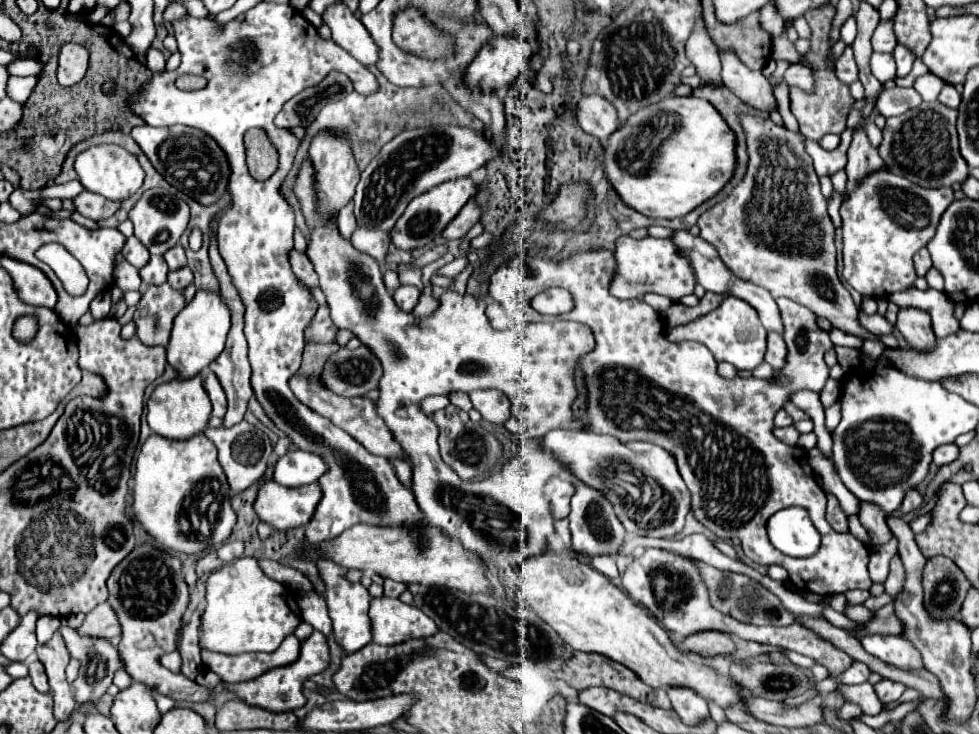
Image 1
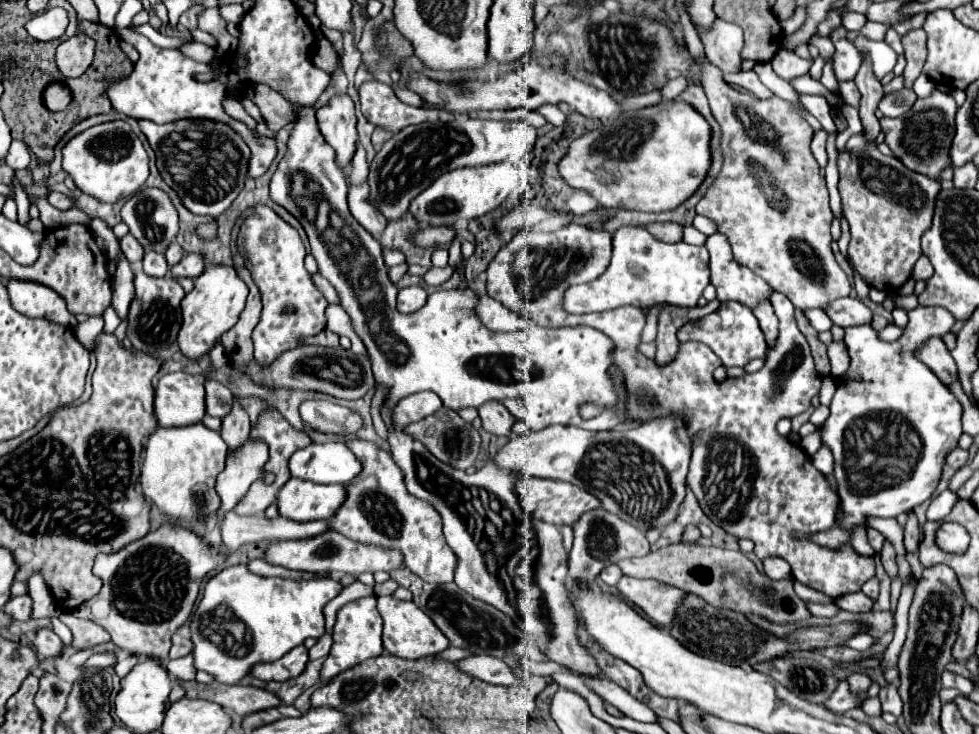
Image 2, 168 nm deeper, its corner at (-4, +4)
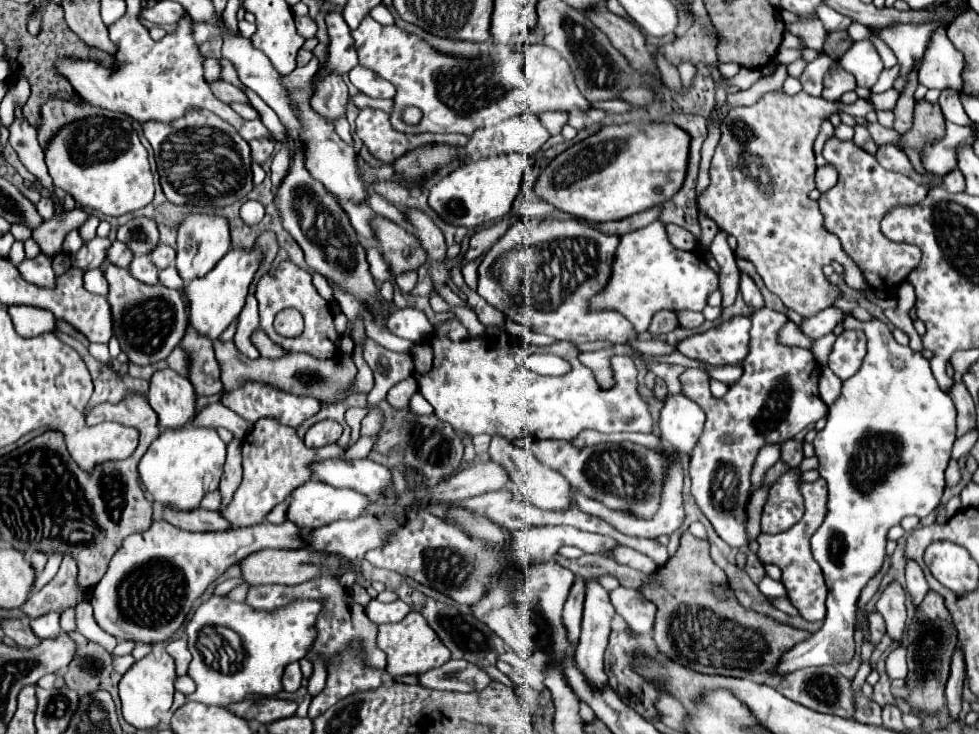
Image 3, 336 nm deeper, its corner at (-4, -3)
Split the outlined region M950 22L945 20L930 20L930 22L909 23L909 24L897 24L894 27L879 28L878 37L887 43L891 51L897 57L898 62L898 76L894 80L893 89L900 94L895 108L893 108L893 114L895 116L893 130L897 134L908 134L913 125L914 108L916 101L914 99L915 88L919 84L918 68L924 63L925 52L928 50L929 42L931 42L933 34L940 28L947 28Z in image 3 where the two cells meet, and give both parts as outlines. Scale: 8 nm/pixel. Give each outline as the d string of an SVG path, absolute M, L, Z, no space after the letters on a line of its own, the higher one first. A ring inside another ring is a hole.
M930 20L878 29L878 37L887 43L899 61L898 76L893 83L893 89L898 94L904 94L913 70L918 70L924 63L925 52L933 34L940 28L947 28L949 24L945 20Z
M913 70L904 94L900 94L895 108L892 109L895 116L892 128L899 135L908 134L913 125L914 108L916 104L914 92L918 84L918 70Z

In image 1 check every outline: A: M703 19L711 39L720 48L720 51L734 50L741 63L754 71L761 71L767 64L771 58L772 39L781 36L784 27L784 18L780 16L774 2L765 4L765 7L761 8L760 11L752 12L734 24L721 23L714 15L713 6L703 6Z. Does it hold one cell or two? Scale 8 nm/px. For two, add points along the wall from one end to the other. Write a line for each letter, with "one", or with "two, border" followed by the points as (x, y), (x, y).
A: two, border (760, 11), (759, 21), (762, 28), (772, 38)

